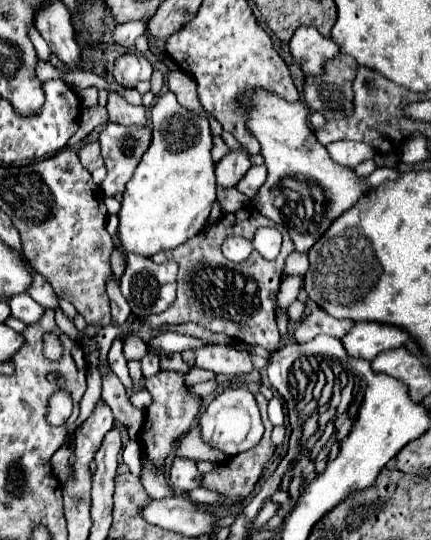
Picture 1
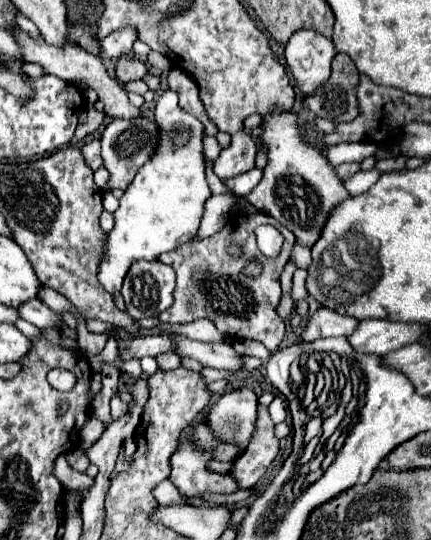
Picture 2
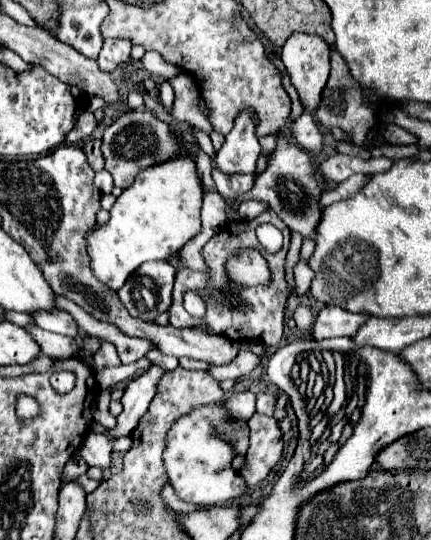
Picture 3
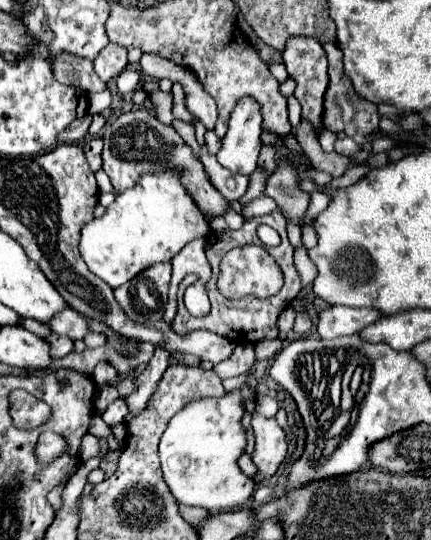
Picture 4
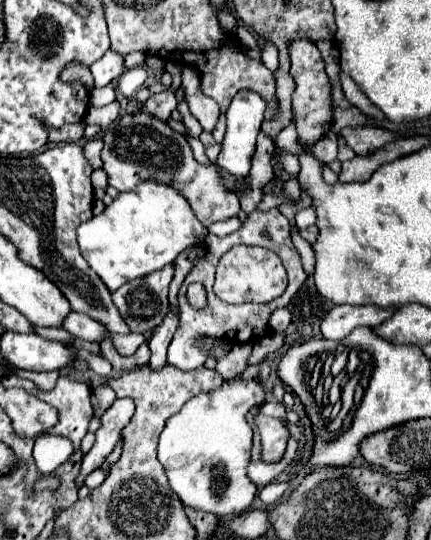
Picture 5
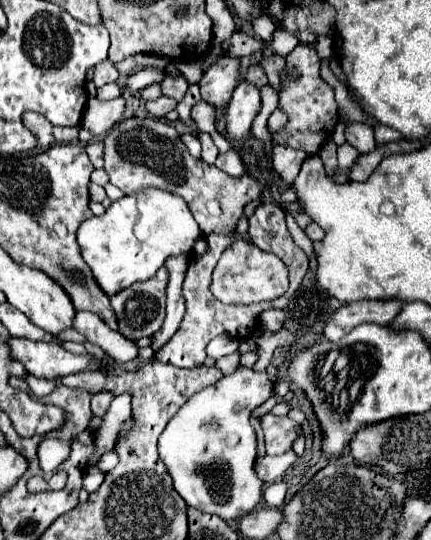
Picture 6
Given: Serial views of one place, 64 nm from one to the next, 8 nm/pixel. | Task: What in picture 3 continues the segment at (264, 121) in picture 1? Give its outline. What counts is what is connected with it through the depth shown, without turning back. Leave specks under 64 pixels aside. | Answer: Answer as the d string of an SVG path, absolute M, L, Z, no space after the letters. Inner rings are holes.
M276 136L276 148L272 152L272 162L268 162L268 168L256 178L256 184L250 192L246 192L246 200L258 200L268 204L272 212L278 214L278 218L294 232L302 234L302 238L314 238L316 224L320 224L320 196L326 192L328 180L318 168L318 162L312 154L302 150L298 144L292 144L286 138Z

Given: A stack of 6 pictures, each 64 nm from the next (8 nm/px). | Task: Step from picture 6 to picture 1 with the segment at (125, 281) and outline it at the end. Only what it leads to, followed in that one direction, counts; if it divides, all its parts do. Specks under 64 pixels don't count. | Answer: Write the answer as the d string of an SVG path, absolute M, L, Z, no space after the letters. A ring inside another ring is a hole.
M172 92L156 98L152 108L152 142L126 184L118 214L118 240L124 254L136 252L152 256L160 250L176 248L206 226L216 200L212 146L212 132L206 116L198 116L180 106ZM114 278L108 282L108 296L110 296L110 308L112 308L112 326L124 326L130 316L130 306L120 294L120 286Z

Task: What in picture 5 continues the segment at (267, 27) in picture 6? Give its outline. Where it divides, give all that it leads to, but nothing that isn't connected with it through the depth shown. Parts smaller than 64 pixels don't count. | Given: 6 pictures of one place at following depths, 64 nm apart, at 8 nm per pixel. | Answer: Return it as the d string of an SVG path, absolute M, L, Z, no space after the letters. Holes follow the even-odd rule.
M266 40L265 42L261 60L263 64L273 73L275 73L279 67L278 50L273 42L270 42L270 40Z

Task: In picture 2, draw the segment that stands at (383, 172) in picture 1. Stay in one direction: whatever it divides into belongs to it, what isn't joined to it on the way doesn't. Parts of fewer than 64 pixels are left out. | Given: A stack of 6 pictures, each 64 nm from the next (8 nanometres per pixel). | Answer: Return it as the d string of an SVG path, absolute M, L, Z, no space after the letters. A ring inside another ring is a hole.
M370 170L370 172L356 172L352 178L348 178L346 188L350 190L352 196L358 196L362 192L366 192L370 186L374 186L378 182L378 178L382 176L380 170Z

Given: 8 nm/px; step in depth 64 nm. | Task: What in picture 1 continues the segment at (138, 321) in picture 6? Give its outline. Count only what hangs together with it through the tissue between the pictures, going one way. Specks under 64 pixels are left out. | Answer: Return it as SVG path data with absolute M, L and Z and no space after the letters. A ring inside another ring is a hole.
M128 254L128 266L122 276L120 290L122 290L128 306L132 308L132 312L136 316L150 316L150 314L164 312L174 302L174 296L176 296L176 272L178 272L178 264L174 260L156 264L146 256Z

